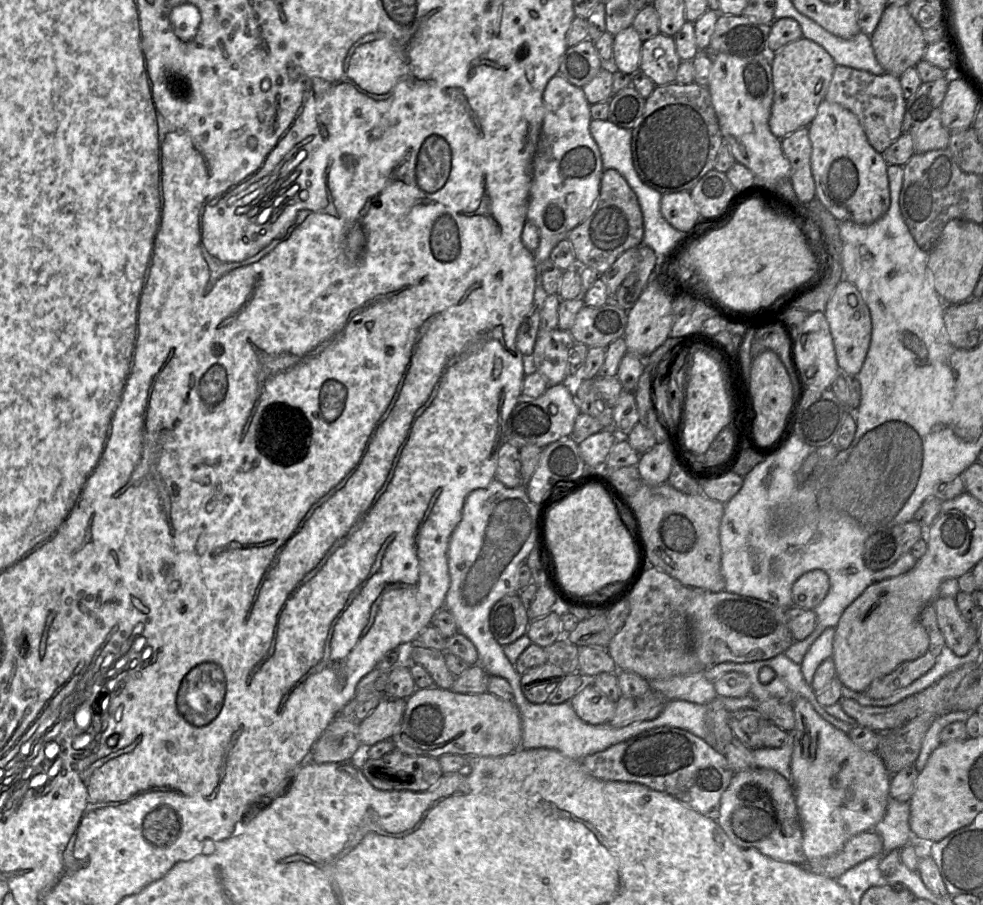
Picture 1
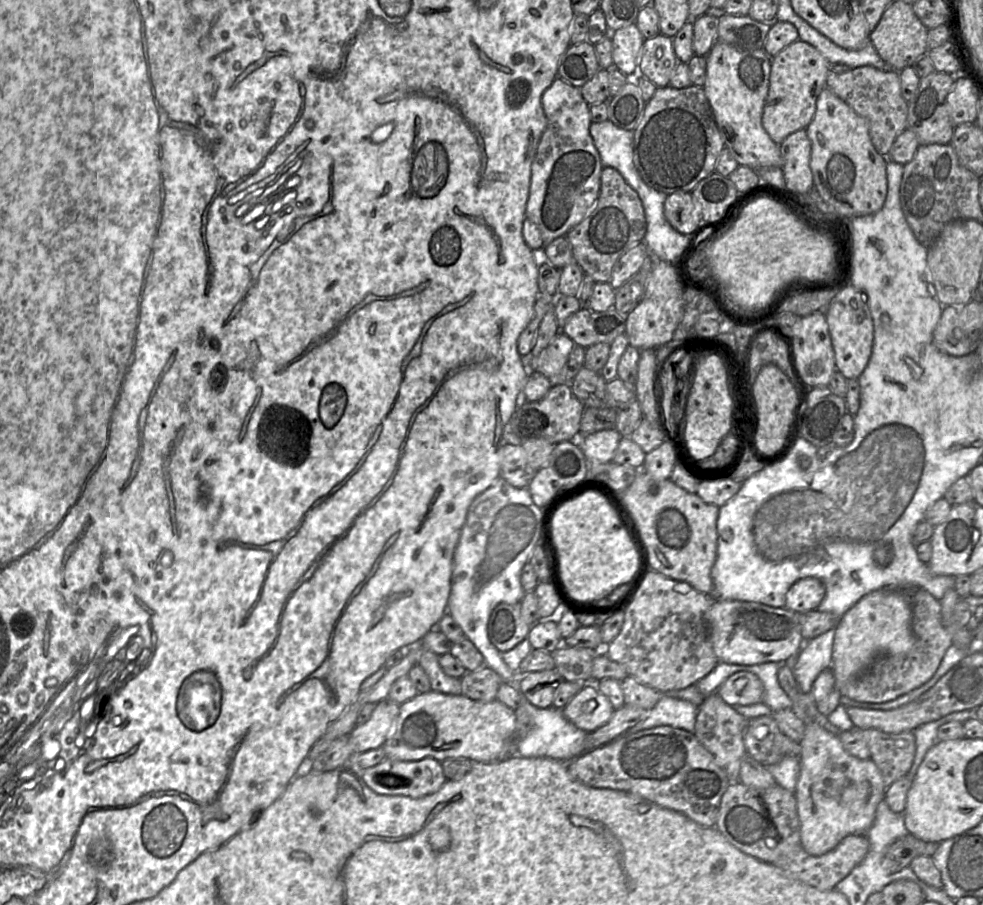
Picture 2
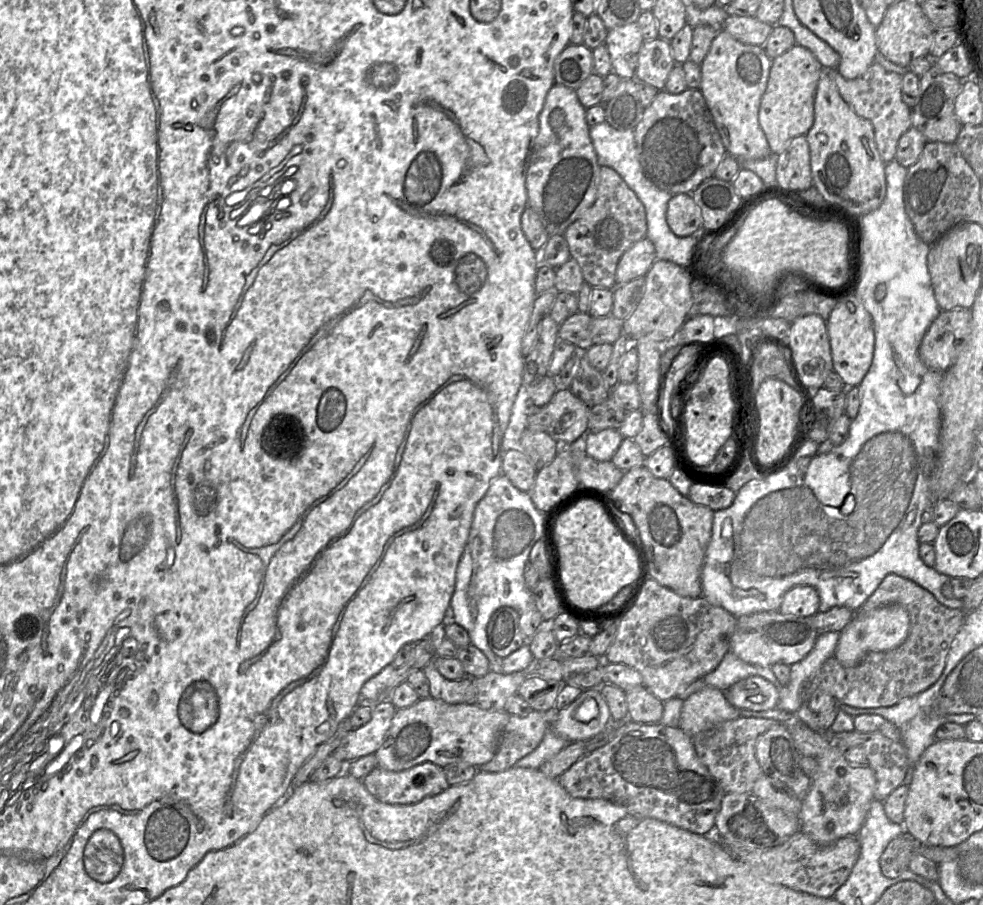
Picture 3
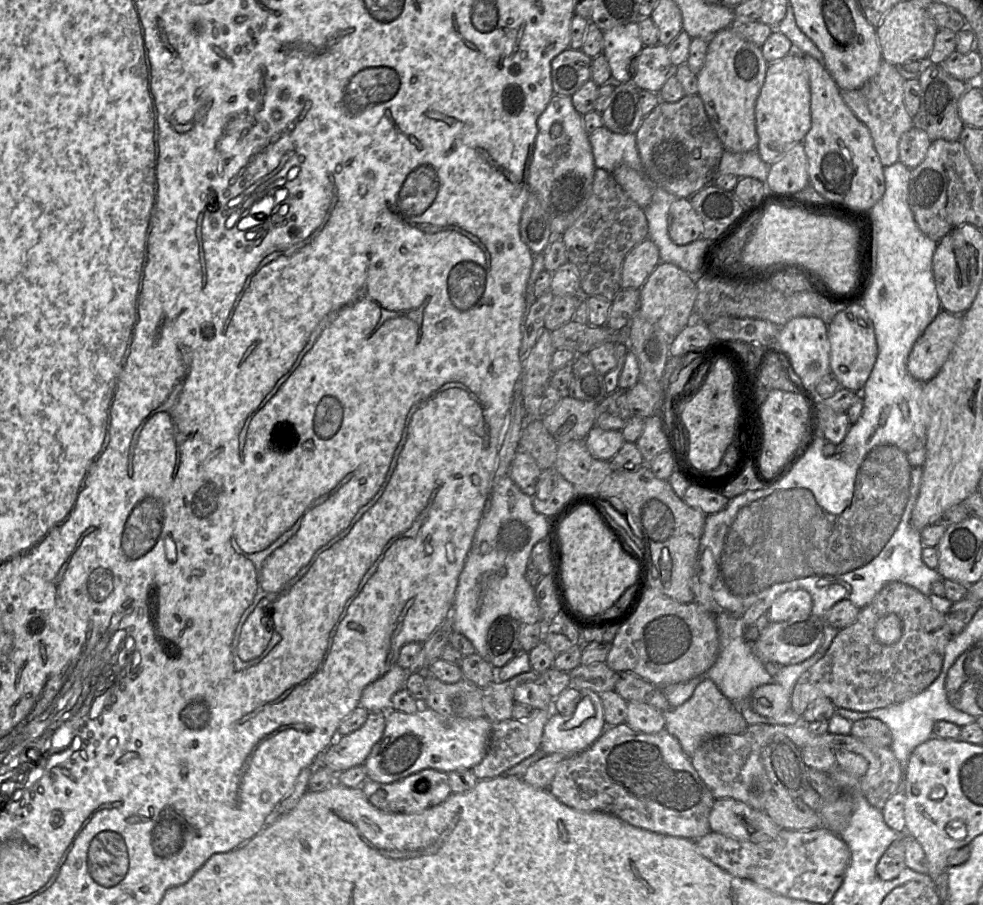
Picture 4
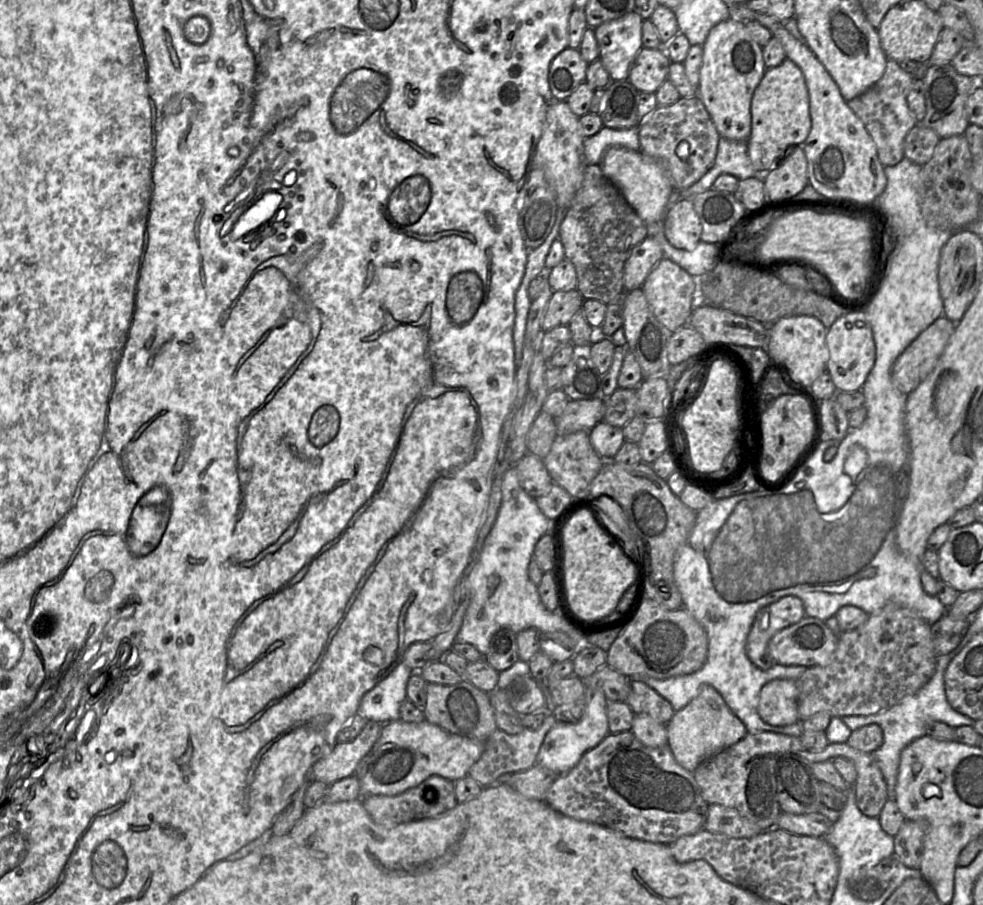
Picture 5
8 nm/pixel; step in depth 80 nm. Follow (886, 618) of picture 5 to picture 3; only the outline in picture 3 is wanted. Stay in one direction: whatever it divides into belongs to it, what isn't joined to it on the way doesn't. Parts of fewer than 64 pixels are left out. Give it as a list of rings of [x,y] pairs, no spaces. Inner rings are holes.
[[[888,574],[855,612],[856,617],[891,604],[899,604],[909,613],[909,631],[904,643],[892,650],[869,652],[857,665],[848,668],[831,656],[805,683],[802,704],[807,703],[815,691],[823,691],[831,695],[837,704],[856,708],[889,707],[926,690],[938,680],[951,643],[967,613],[961,608],[943,606],[929,591],[907,578]]]

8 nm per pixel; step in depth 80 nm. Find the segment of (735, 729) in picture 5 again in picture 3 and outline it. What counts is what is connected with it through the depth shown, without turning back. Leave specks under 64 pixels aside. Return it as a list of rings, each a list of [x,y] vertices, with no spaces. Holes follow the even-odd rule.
[[[706,686],[684,700],[678,727],[694,737],[739,717],[740,711],[729,703],[724,692]]]

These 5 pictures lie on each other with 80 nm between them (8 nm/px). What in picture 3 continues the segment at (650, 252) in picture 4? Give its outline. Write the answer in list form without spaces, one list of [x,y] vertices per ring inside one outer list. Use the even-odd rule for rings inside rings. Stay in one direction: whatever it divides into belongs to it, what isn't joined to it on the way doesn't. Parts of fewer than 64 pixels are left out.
[[[645,237],[635,243],[618,262],[616,286],[626,284],[639,277],[645,277],[656,259],[655,245],[650,239]]]

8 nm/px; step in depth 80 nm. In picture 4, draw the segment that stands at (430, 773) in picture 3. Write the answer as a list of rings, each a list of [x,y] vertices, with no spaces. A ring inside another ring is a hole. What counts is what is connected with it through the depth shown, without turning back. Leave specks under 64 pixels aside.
[[[427,768],[402,780],[383,784],[366,779],[361,786],[368,801],[386,813],[415,814],[444,802],[452,793],[447,773]]]

